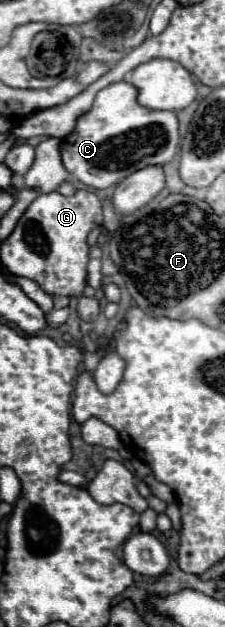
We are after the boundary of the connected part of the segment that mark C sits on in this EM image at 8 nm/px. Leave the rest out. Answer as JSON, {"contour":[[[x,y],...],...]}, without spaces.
{"contour":[[[114,82],[96,94],[88,114],[78,118],[74,132],[62,142],[62,160],[66,170],[90,188],[108,188],[148,166],[164,166],[174,160],[180,132],[178,118],[172,110],[144,108],[136,100],[136,86]]]}

